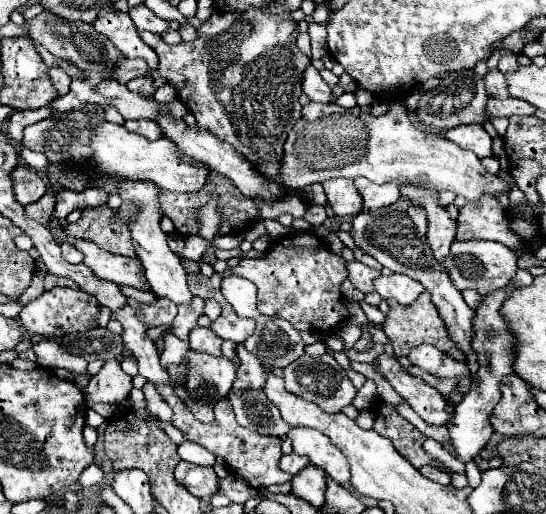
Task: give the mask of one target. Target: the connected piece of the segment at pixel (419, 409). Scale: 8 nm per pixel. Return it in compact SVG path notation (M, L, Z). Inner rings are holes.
M381 354L379 358L379 370L387 378L387 382L401 394L409 406L429 424L429 426L443 426L451 418L445 410L445 398L427 386L421 378L409 376L405 368L395 360L395 356Z

